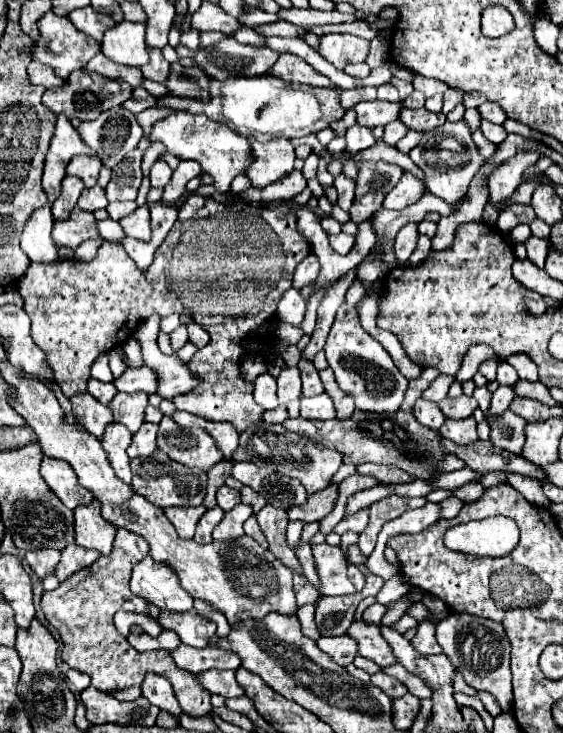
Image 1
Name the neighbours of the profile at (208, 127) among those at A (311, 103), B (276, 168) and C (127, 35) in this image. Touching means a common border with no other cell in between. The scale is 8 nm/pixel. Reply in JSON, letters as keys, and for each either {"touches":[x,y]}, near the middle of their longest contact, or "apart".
{"A":{"touches":[213,120]},"B":{"touches":[250,156]},"C":"apart"}

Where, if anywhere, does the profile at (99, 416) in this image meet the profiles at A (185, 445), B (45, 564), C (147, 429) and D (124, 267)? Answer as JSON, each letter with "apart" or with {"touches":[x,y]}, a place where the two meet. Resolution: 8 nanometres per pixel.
{"A":"apart","B":"apart","C":"apart","D":{"touches":[77,392]}}

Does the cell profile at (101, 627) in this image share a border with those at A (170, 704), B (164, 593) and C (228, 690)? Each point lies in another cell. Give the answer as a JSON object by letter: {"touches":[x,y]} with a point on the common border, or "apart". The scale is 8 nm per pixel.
{"A":{"touches":[171,686]},"B":{"touches":[131,576]},"C":{"touches":[201,685]}}

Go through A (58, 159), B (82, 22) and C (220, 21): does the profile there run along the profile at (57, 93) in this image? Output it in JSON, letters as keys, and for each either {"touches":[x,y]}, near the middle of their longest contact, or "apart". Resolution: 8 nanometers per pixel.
{"A":{"touches":[64,115]},"B":"apart","C":"apart"}

